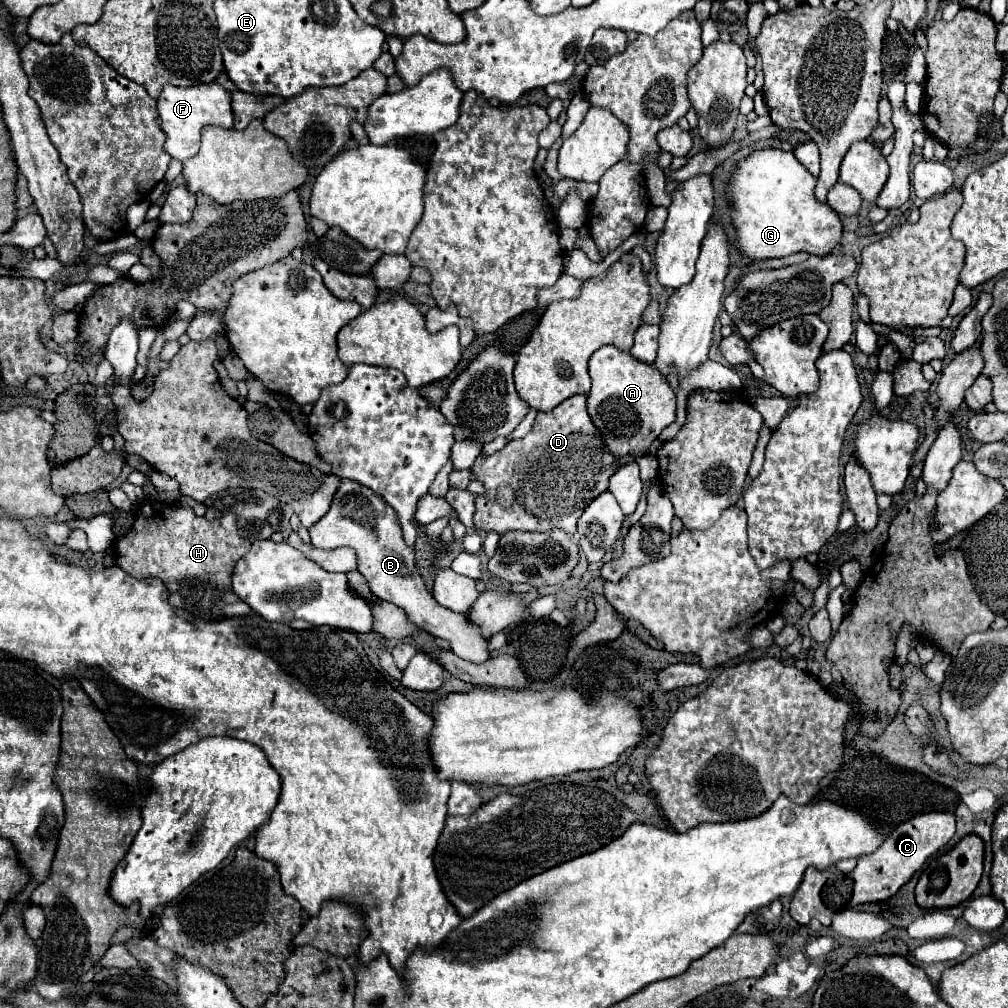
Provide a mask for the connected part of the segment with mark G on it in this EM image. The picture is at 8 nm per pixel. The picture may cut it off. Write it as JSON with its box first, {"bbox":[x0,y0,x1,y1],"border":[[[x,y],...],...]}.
{"bbox":[726,147,842,259],"border":[[[764,147],[740,159],[726,189],[740,253],[748,259],[786,257],[798,251],[828,255],[840,243],[842,225],[826,203],[816,201],[814,185],[816,177],[802,167],[792,151]]]}

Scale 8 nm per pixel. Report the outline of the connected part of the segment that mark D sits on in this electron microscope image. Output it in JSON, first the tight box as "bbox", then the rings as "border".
{"bbox":[472,395,620,535],"border":[[[576,395],[576,397],[570,397],[566,399],[564,403],[560,403],[558,407],[554,407],[554,411],[548,411],[548,413],[538,413],[536,415],[536,423],[534,427],[528,431],[526,437],[522,439],[516,439],[516,441],[510,441],[504,449],[496,451],[494,455],[490,457],[478,457],[472,471],[478,475],[478,481],[484,483],[486,487],[486,497],[476,497],[476,513],[474,513],[474,525],[478,529],[484,529],[484,531],[496,531],[496,533],[504,533],[504,531],[554,531],[554,529],[562,529],[566,531],[568,535],[574,535],[576,533],[576,521],[580,519],[582,511],[588,507],[588,503],[592,503],[602,491],[608,489],[608,479],[616,473],[616,469],[620,465],[616,465],[616,457],[614,455],[608,455],[608,447],[604,447],[604,439],[602,435],[596,431],[588,411],[586,411],[586,395]]]}

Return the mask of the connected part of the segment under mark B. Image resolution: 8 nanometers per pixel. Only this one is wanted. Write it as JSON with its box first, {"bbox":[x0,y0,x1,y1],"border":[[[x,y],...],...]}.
{"bbox":[308,479,490,663],"border":[[[342,479],[330,505],[330,511],[308,529],[312,545],[322,549],[352,547],[358,557],[358,571],[368,581],[368,587],[378,599],[394,603],[406,613],[412,623],[432,633],[434,637],[448,641],[450,649],[456,651],[458,657],[468,659],[472,663],[486,661],[490,657],[486,649],[488,639],[484,639],[464,615],[452,613],[432,599],[432,593],[426,589],[424,579],[418,573],[416,551],[404,543],[398,521],[384,521],[384,507],[384,501],[378,499],[368,487],[356,481]]]}

